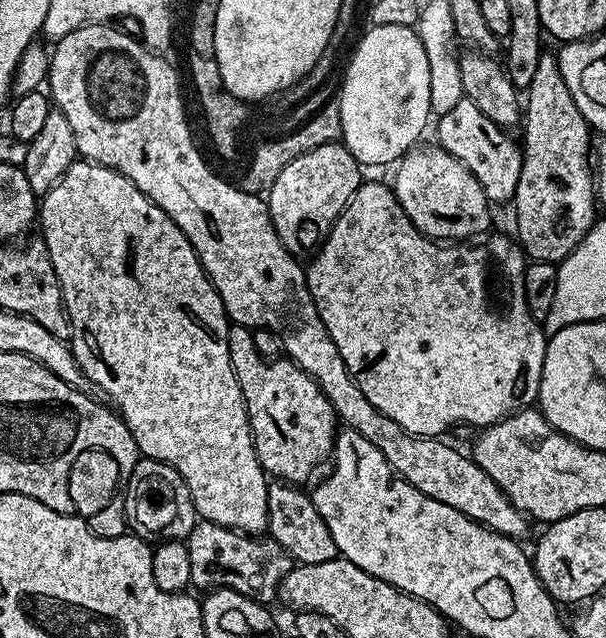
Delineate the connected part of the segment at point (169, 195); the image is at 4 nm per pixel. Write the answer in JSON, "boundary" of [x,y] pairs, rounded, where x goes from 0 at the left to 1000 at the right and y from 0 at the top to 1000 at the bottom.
{"boundary":[[[152,34],[124,44],[124,50],[111,50],[111,56],[92,61],[89,72],[94,74],[86,74],[81,86],[78,146],[86,165],[111,182],[111,194],[117,194],[117,207],[124,212],[129,243],[139,252],[175,260],[210,276],[210,282],[216,282],[236,307],[248,310],[299,359],[315,389],[322,389],[345,444],[355,458],[361,458],[380,506],[454,520],[460,533],[467,533],[477,566],[517,591],[558,657],[574,672],[592,677],[599,690],[612,690],[612,696],[632,708],[650,743],[691,765],[691,771],[711,777],[711,784],[744,790],[744,796],[764,803],[764,809],[797,821],[805,831],[838,843],[865,845],[865,837],[876,826],[875,813],[840,788],[823,759],[817,759],[817,752],[810,752],[810,746],[804,746],[804,740],[797,740],[797,734],[790,734],[772,710],[759,712],[751,701],[728,693],[734,690],[726,685],[706,687],[658,671],[645,652],[632,652],[632,646],[625,646],[625,639],[599,621],[573,571],[566,571],[566,558],[559,558],[559,545],[553,545],[553,533],[546,533],[526,495],[526,483],[520,483],[520,470],[507,447],[505,418],[490,412],[495,409],[477,397],[454,364],[439,312],[408,303],[396,290],[384,287],[383,292],[370,285],[338,255],[337,245],[318,224],[318,210],[305,187],[305,160],[299,155],[299,129],[284,100],[272,88],[248,78],[238,64],[224,58],[219,61],[190,42],[172,34]]]}

